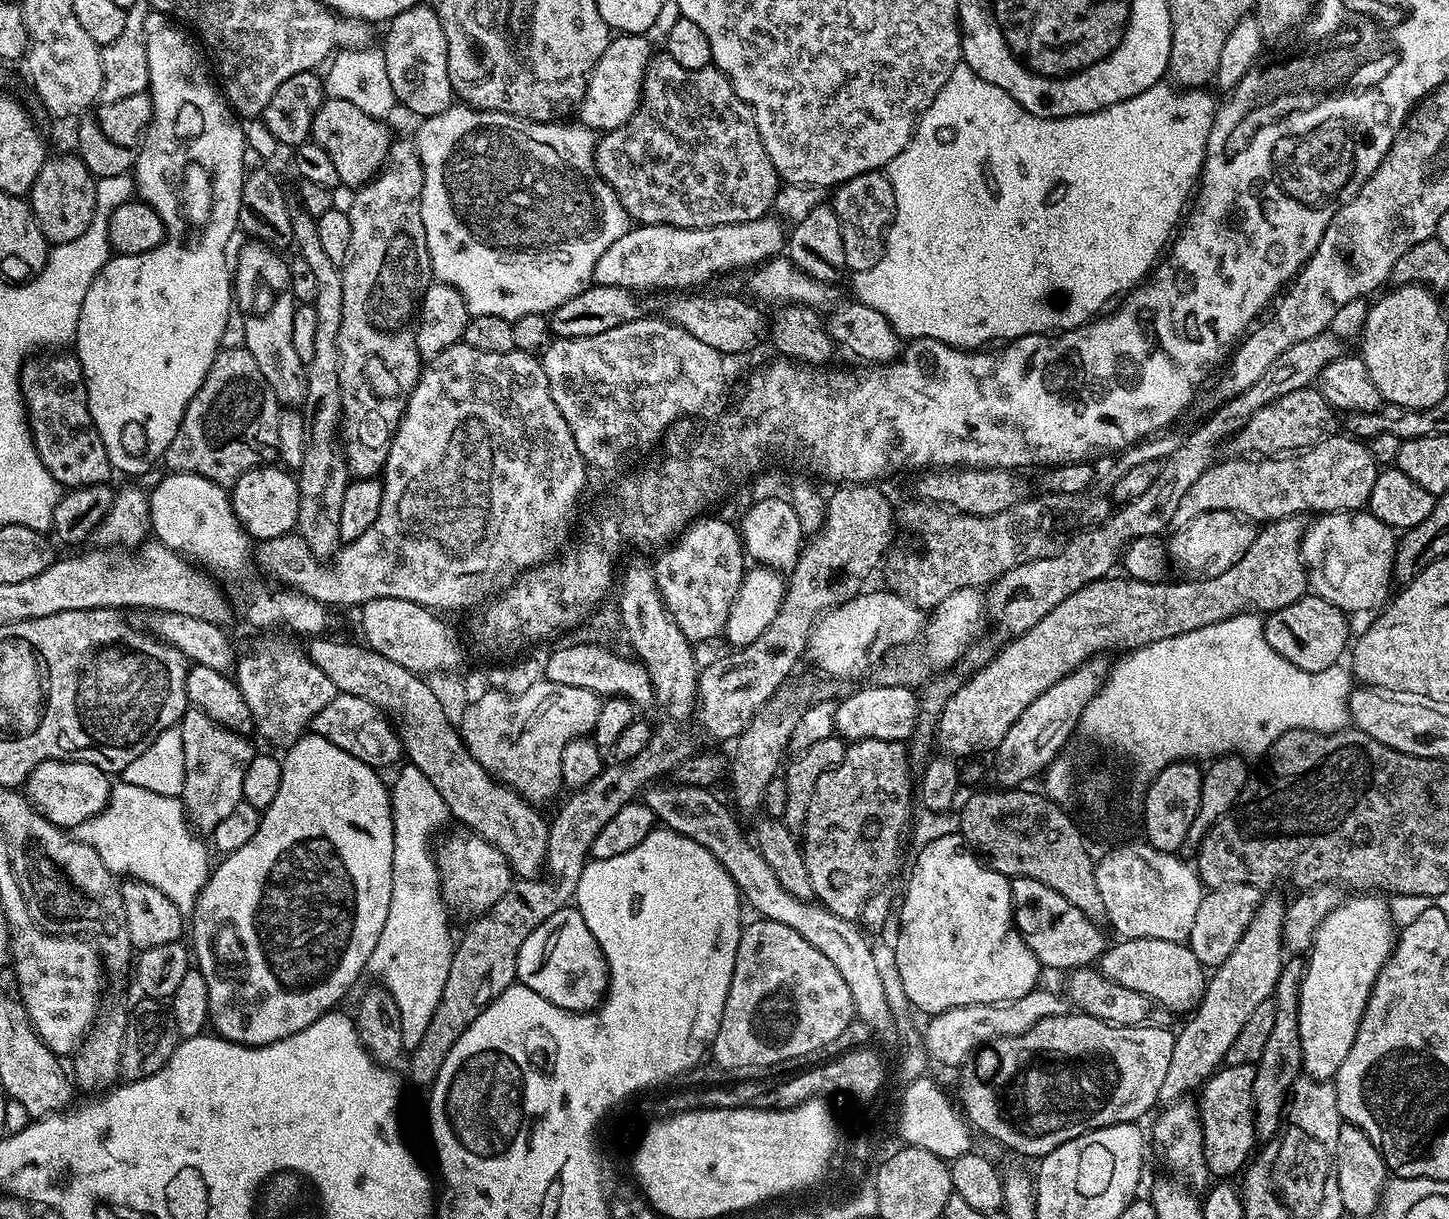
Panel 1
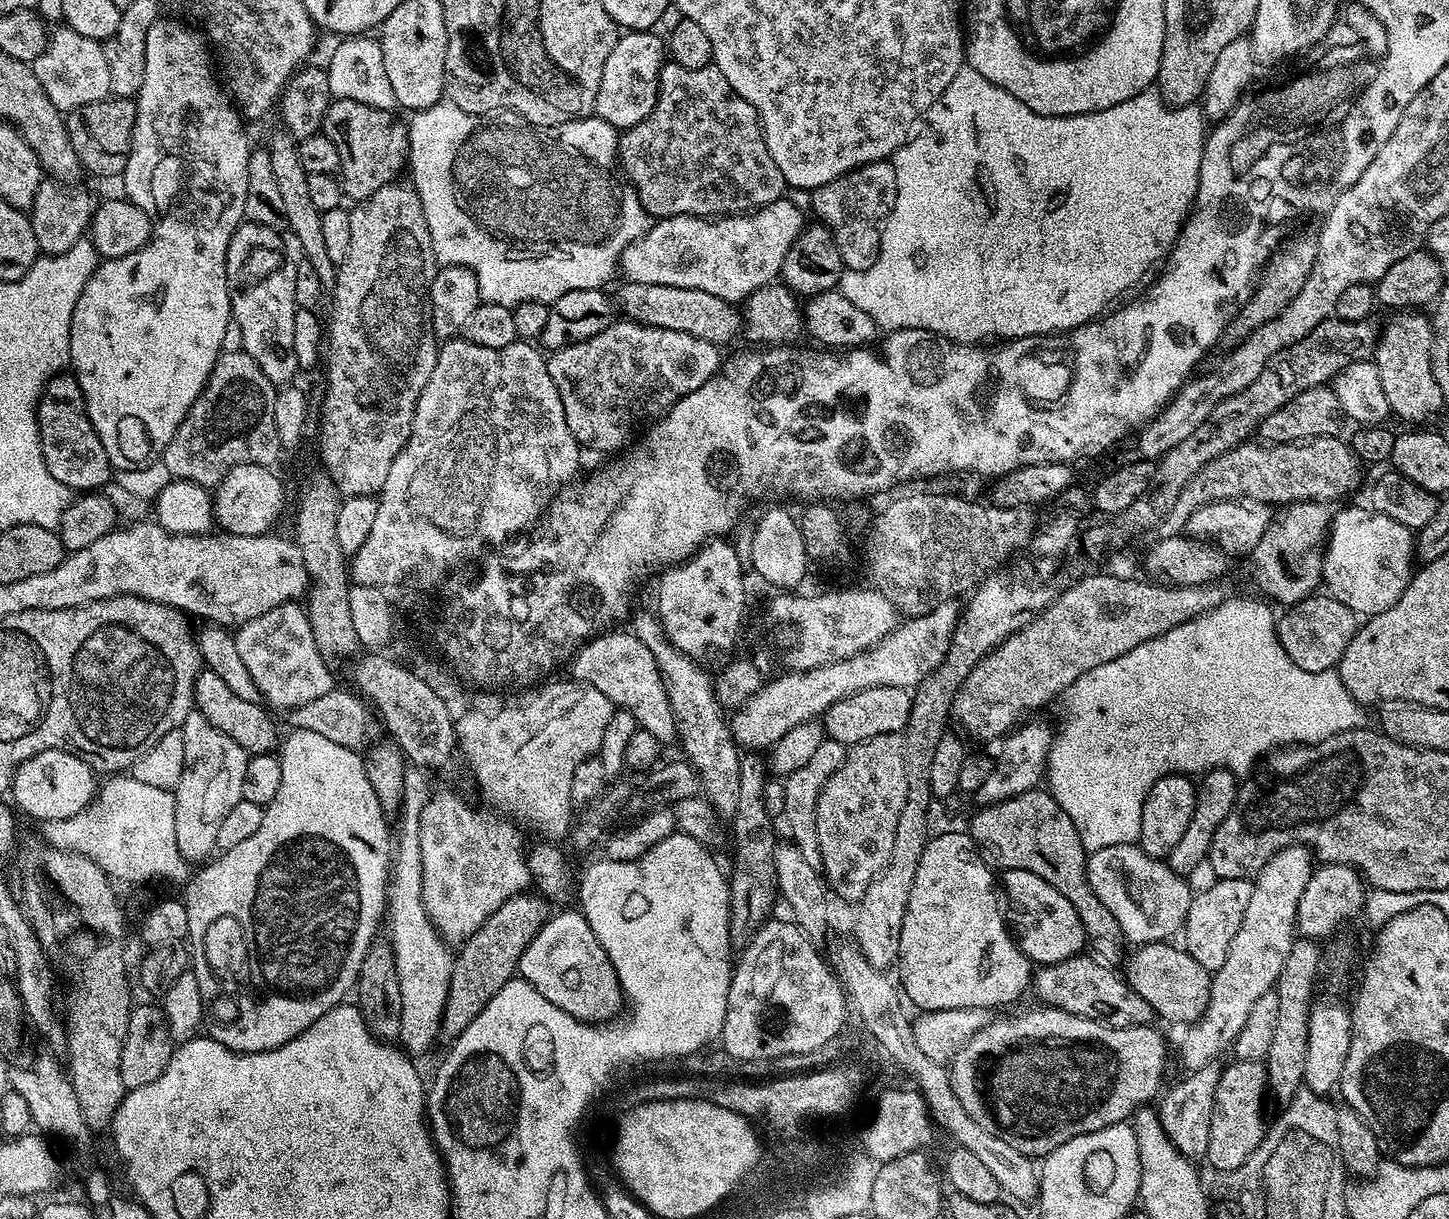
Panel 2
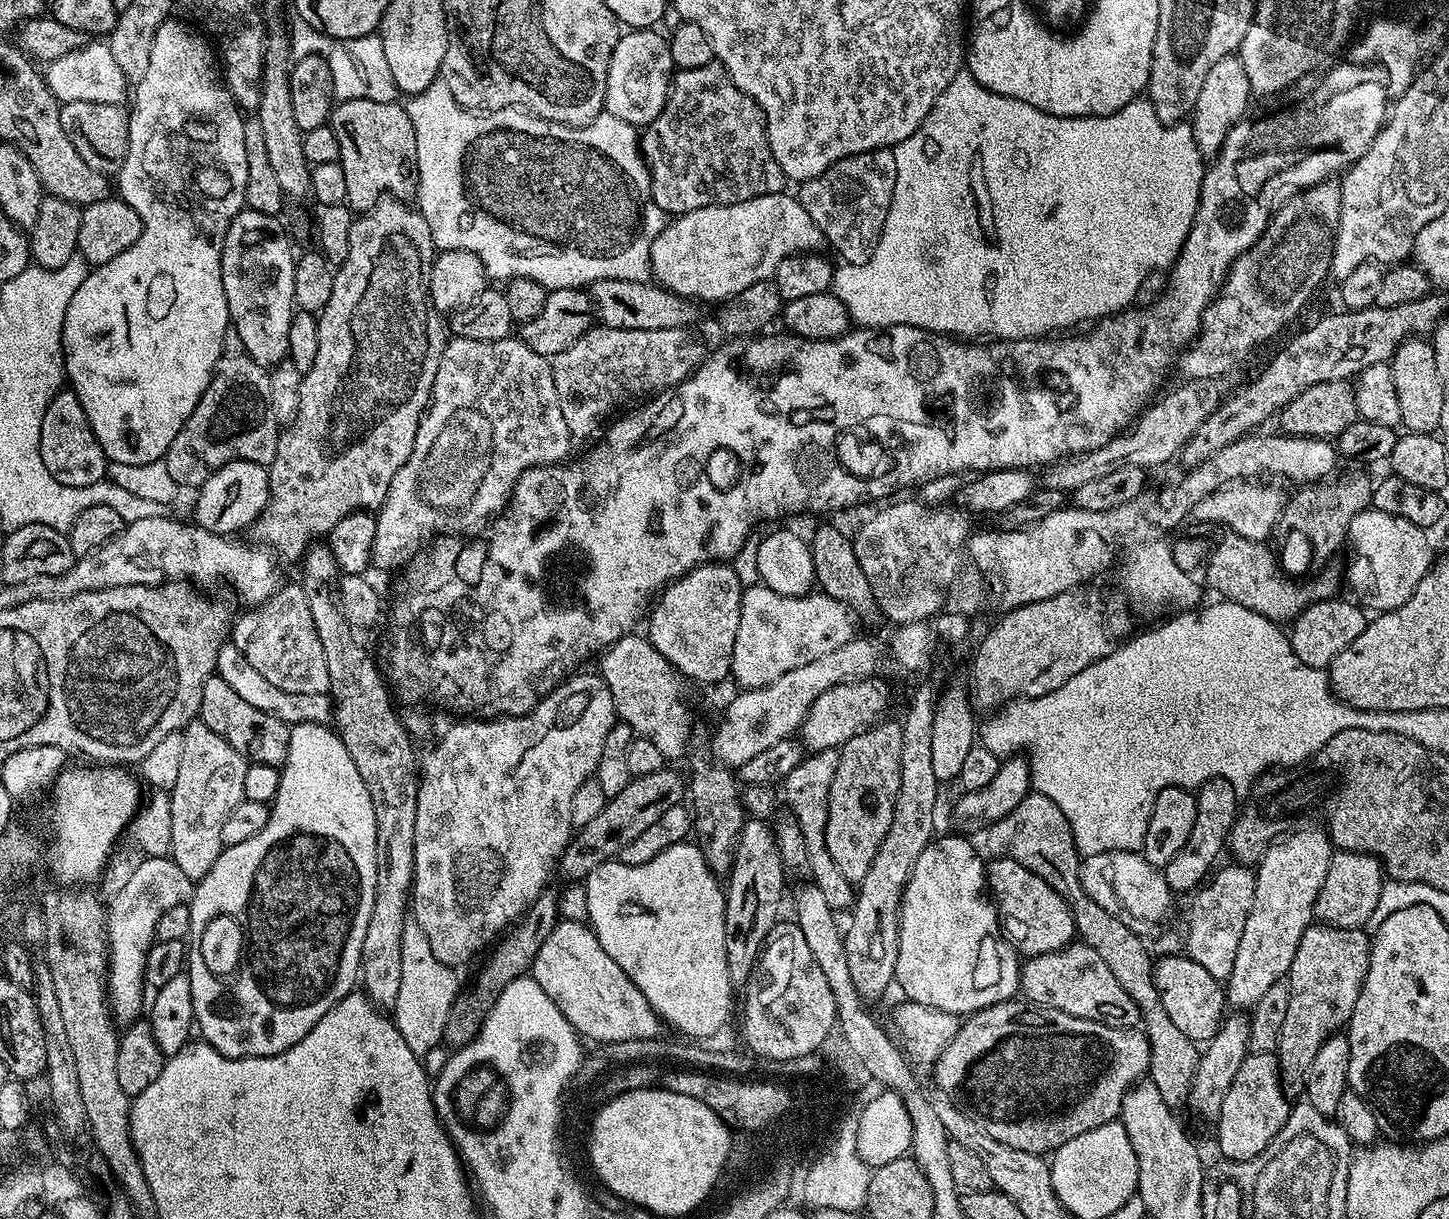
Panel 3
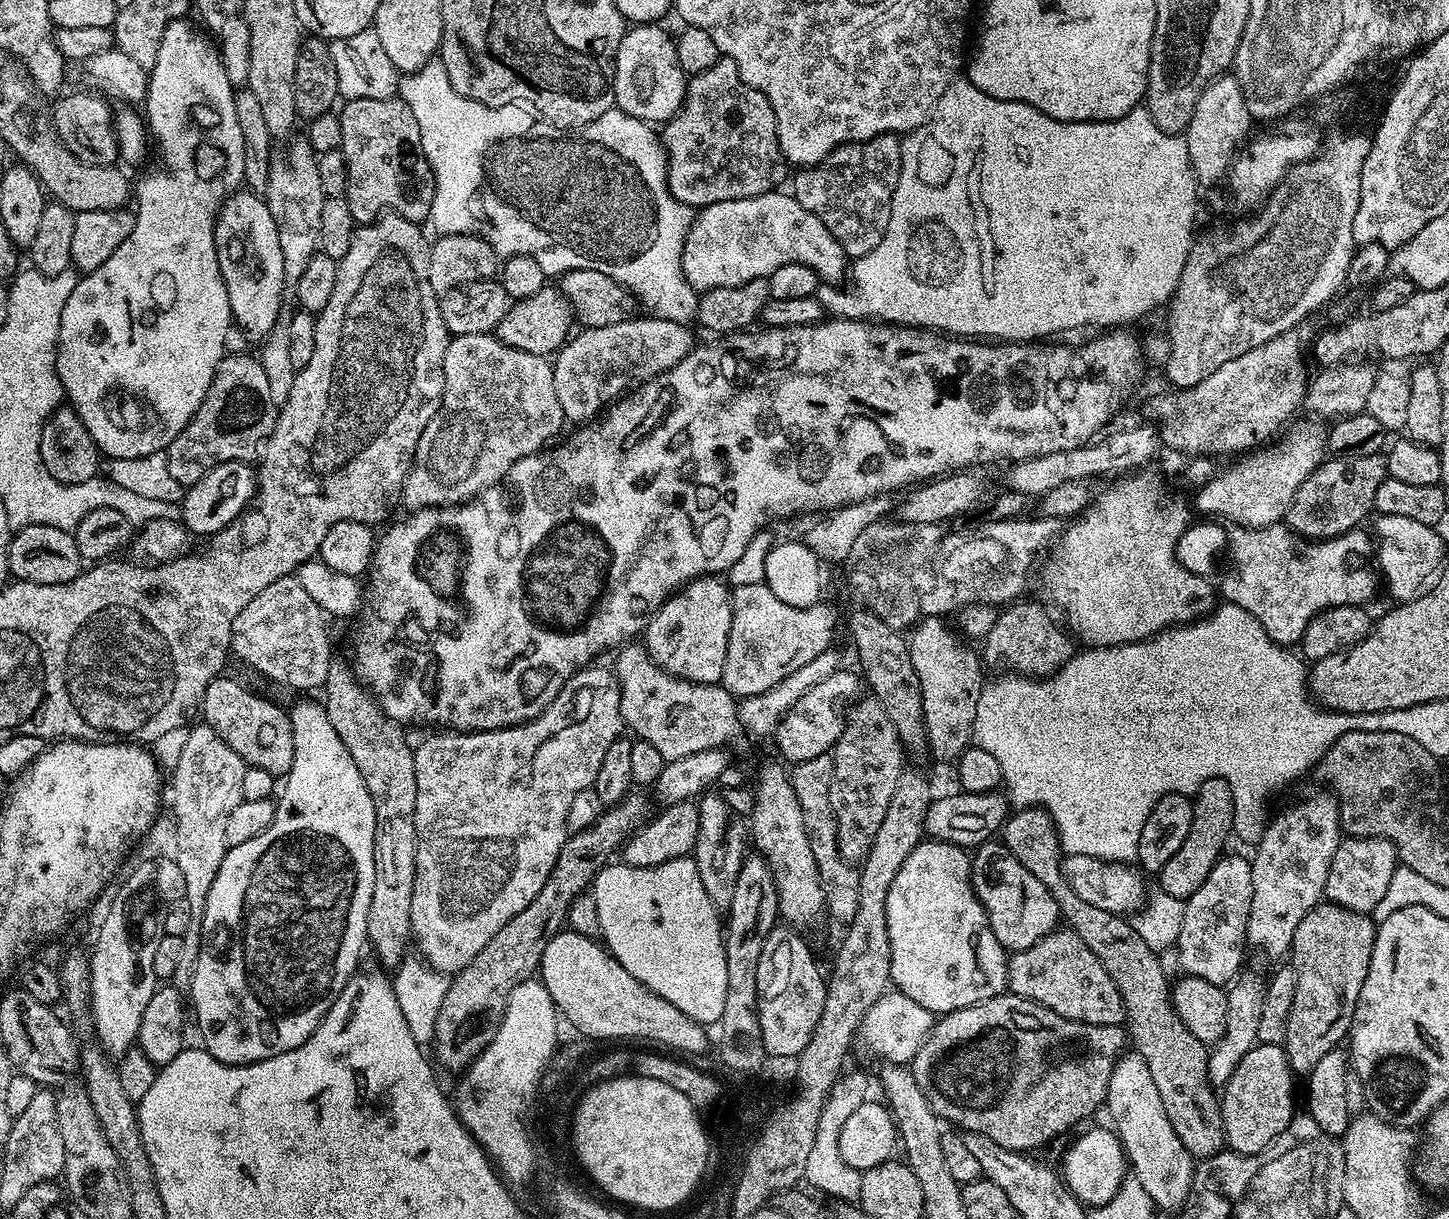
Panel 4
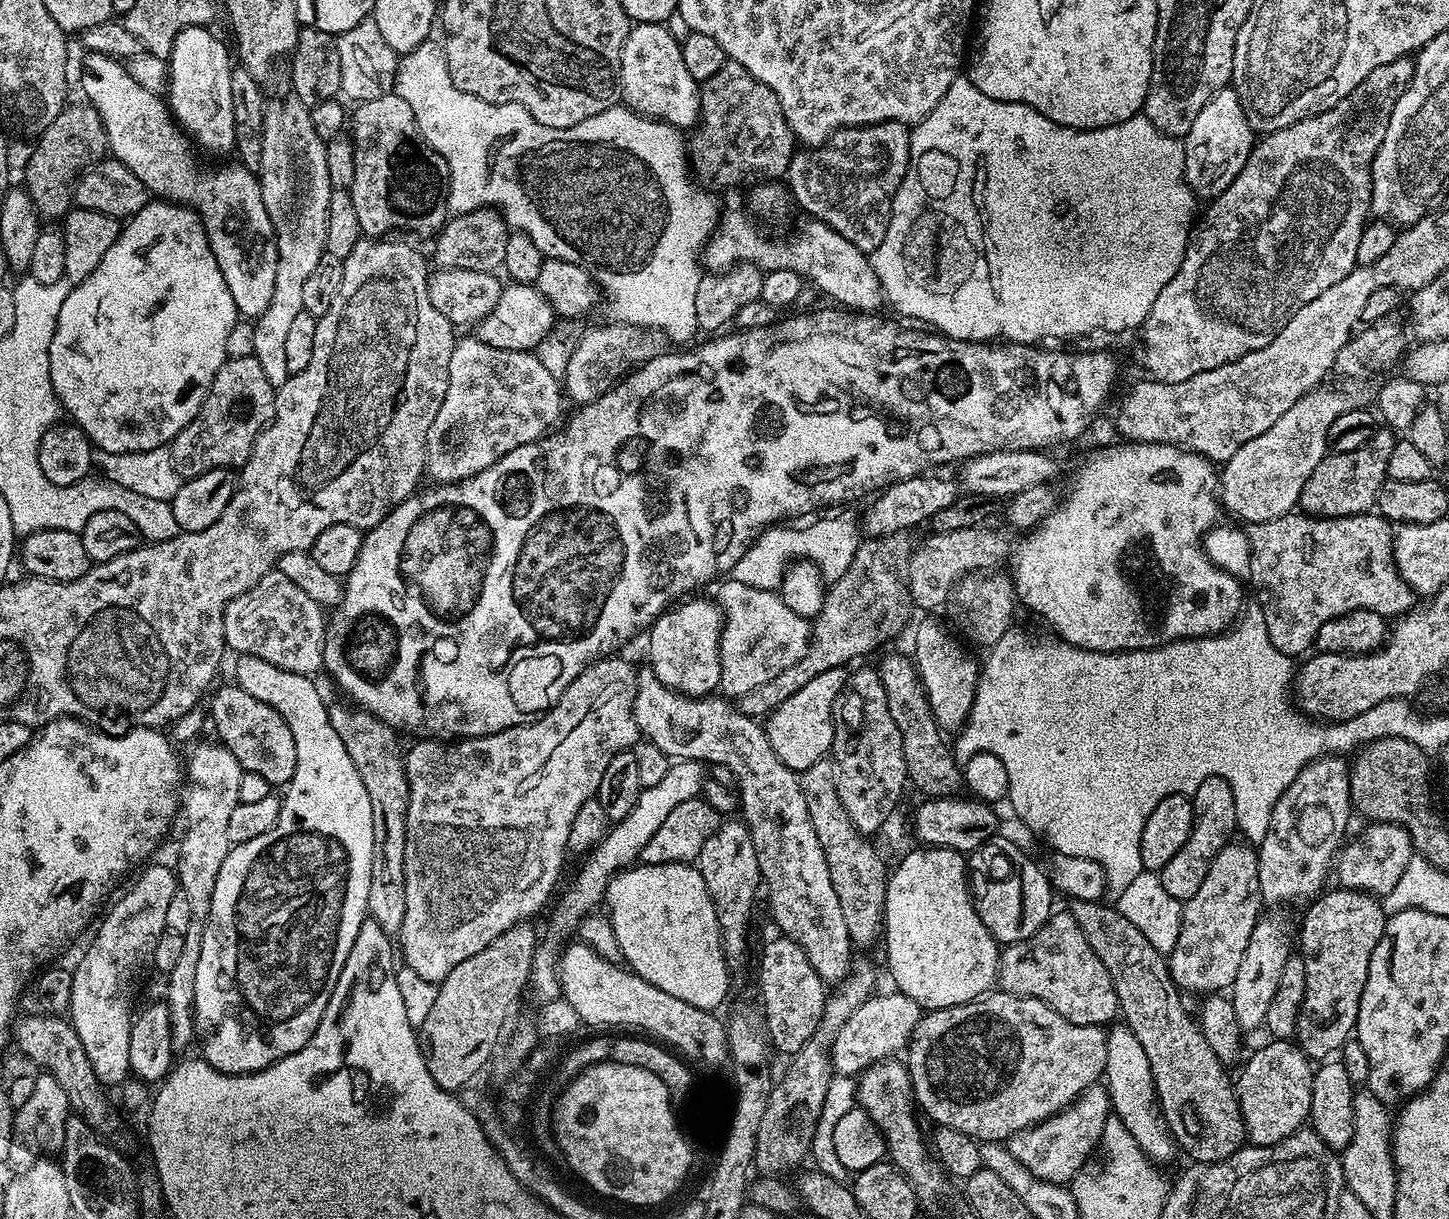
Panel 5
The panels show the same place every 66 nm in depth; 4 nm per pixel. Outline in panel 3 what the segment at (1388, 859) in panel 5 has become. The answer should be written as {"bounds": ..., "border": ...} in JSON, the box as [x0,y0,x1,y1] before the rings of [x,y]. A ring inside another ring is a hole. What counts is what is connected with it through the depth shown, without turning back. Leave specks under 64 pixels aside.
{"bounds":[1315,851,1386,928],"border":[[[1333,851],[1326,878],[1318,890],[1315,919],[1335,928],[1364,928],[1378,903],[1385,881],[1386,873],[1375,856],[1365,852]]]}

